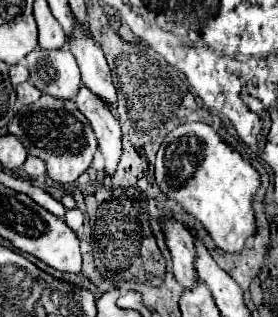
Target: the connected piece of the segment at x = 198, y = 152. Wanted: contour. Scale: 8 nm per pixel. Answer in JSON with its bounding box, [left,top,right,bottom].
[154,123,260,253]

